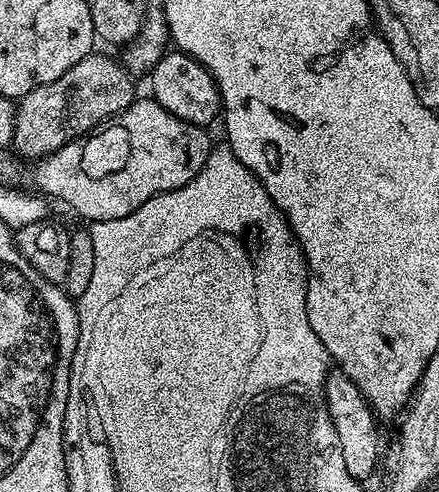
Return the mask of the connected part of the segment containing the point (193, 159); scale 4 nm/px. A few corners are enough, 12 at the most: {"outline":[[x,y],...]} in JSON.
{"outline":[[140,96],[33,165],[85,223],[190,184],[205,127]]}

